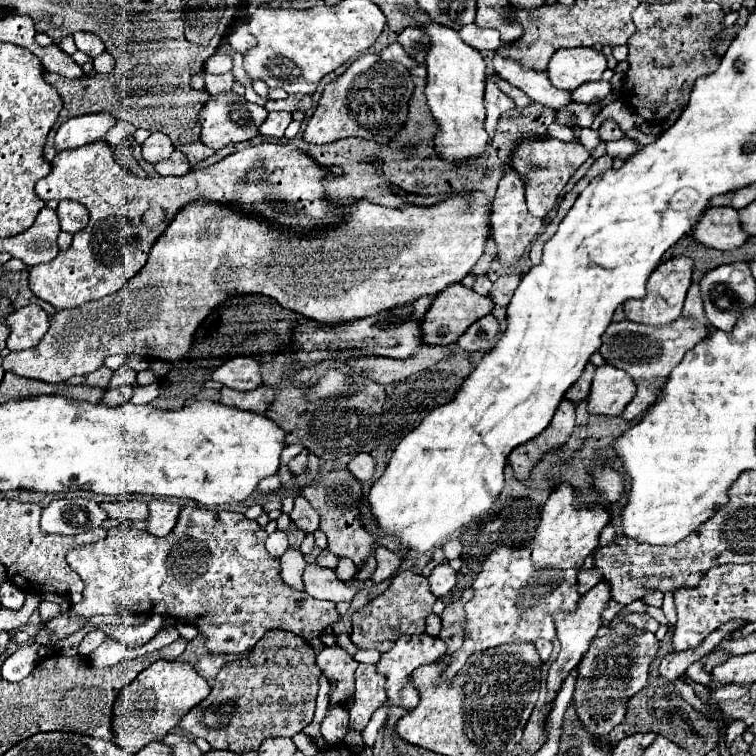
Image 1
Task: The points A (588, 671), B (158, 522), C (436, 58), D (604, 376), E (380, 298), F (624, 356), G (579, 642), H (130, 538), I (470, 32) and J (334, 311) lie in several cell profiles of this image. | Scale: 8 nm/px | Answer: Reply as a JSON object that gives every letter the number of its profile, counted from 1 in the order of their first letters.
{"A":1,"B":2,"C":3,"D":4,"E":5,"F":6,"G":7,"H":8,"I":9,"J":5}

